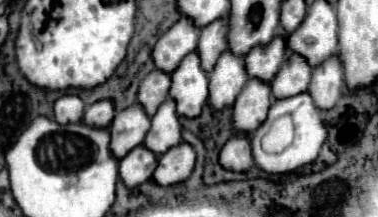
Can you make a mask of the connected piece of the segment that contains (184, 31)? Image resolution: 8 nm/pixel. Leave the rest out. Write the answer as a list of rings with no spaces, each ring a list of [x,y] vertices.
[[[181,17],[169,31],[165,31],[159,41],[153,47],[153,61],[155,67],[165,71],[165,73],[173,73],[175,67],[181,63],[181,59],[197,49],[197,41],[199,41],[199,27],[189,19],[189,17]]]

